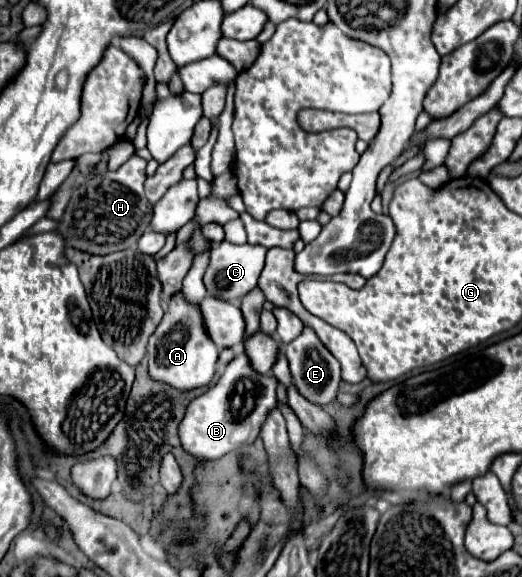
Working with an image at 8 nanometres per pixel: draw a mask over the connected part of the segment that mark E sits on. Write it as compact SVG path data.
M303 328L301 336L297 340L287 344L285 356L291 366L291 376L297 386L297 390L311 400L313 404L329 404L337 396L337 386L341 382L341 368L337 364L337 358L317 340L317 334L311 328Z

